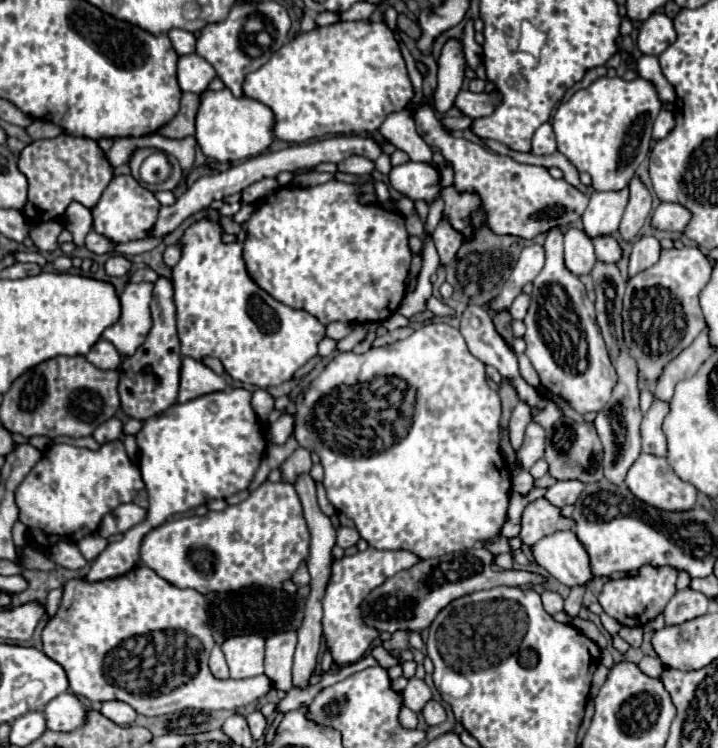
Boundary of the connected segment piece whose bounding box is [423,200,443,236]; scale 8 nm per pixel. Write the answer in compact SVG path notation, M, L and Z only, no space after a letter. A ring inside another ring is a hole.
M435 200L435 202L431 204L431 208L429 208L427 228L425 228L425 234L423 234L423 236L427 236L427 234L433 234L435 226L437 226L437 224L439 224L439 220L441 220L441 210L443 210L443 202L441 202L441 200Z

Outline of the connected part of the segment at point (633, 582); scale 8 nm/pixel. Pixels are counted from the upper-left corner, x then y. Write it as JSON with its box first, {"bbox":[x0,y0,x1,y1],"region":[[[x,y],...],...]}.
{"bbox":[599,566,677,626],"region":[[[643,566],[637,576],[607,580],[601,594],[599,594],[599,604],[619,624],[623,624],[623,626],[643,626],[649,620],[653,620],[657,614],[663,612],[665,604],[675,594],[675,580],[677,580],[677,572],[673,568]]]}

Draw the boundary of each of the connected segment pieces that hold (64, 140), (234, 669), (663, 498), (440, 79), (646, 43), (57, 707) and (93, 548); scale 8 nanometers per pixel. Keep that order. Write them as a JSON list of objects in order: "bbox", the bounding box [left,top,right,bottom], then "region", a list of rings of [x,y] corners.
[{"bbox":[17,134,115,222],"region":[[[69,134],[27,144],[19,154],[17,166],[29,182],[29,194],[23,208],[23,216],[31,222],[59,222],[63,220],[63,214],[71,202],[95,208],[103,190],[115,176],[113,166],[109,164],[105,152],[95,140],[75,138]]]},{"bbox":[221,636,265,678],"region":[[[229,636],[221,650],[225,654],[231,678],[251,678],[263,674],[265,638],[263,636]]]},{"bbox":[625,452,697,510],"region":[[[641,452],[641,456],[629,468],[625,484],[639,500],[643,500],[651,506],[663,508],[663,510],[689,510],[689,508],[693,508],[695,496],[697,496],[697,490],[689,482],[683,482],[679,476],[675,476],[667,458],[649,456],[645,452]]]},{"bbox":[435,38,465,112],"region":[[[449,38],[443,44],[443,50],[437,60],[437,88],[435,88],[435,108],[447,112],[453,106],[455,96],[459,94],[465,78],[465,54],[463,44],[455,38]]]},{"bbox":[637,12,677,56],"region":[[[655,12],[641,24],[637,36],[637,48],[643,54],[659,56],[669,44],[673,44],[675,38],[677,34],[671,18],[667,18],[663,12]]]},{"bbox":[45,694,85,732],"region":[[[59,694],[53,698],[45,708],[45,718],[47,718],[47,728],[57,730],[57,732],[73,732],[75,728],[81,728],[85,724],[85,706],[81,700],[71,694]]]},{"bbox":[77,534,107,560],"region":[[[89,534],[77,542],[77,548],[81,550],[85,560],[95,560],[105,550],[105,546],[107,546],[107,540],[101,538],[99,534]]]}]

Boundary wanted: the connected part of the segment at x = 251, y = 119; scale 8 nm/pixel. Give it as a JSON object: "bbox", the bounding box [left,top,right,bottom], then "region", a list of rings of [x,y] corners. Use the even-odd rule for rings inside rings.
{"bbox":[195,88,273,162],"region":[[[229,88],[205,90],[199,96],[199,108],[195,116],[195,140],[207,158],[219,162],[239,162],[257,156],[273,142],[273,112],[247,96],[235,98]]]}

